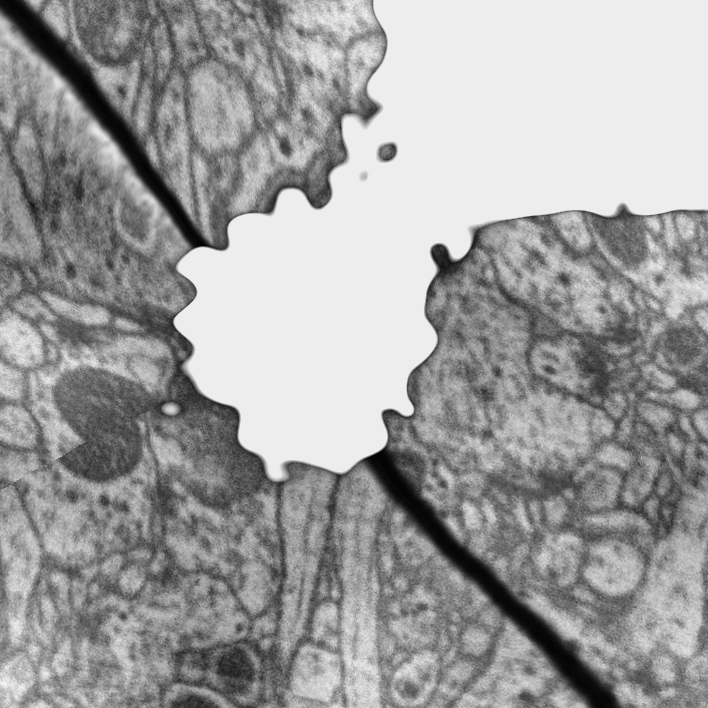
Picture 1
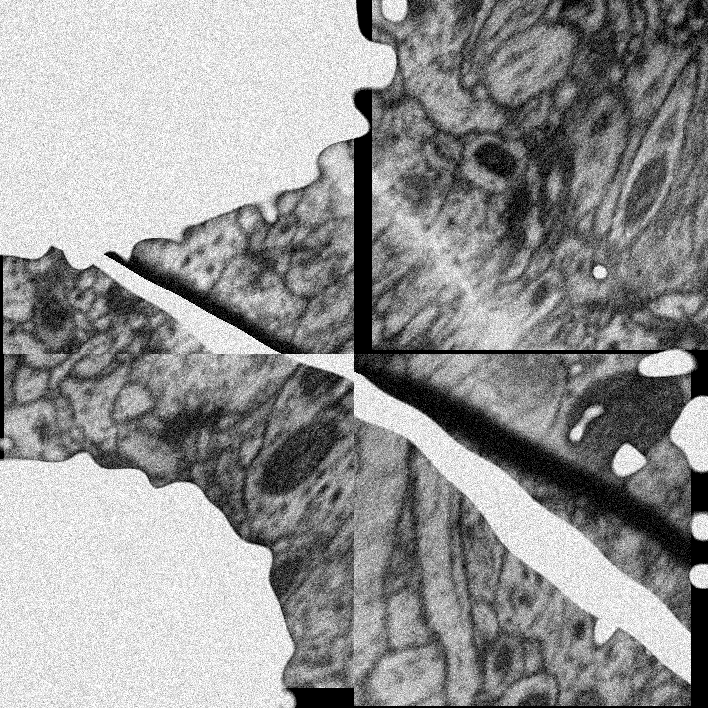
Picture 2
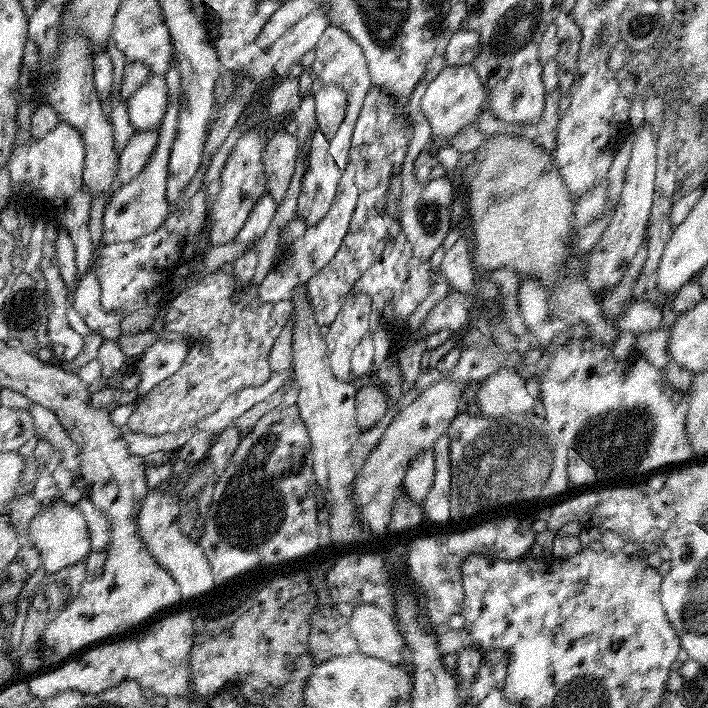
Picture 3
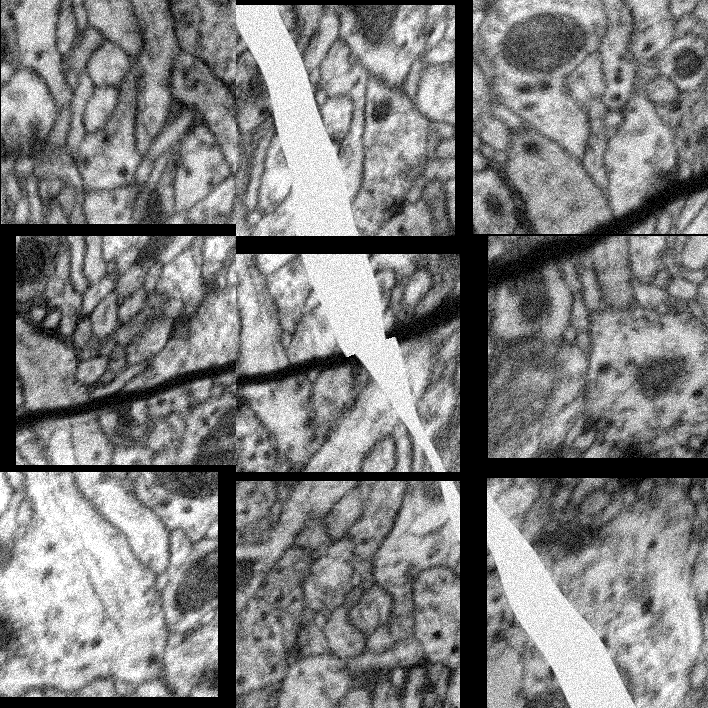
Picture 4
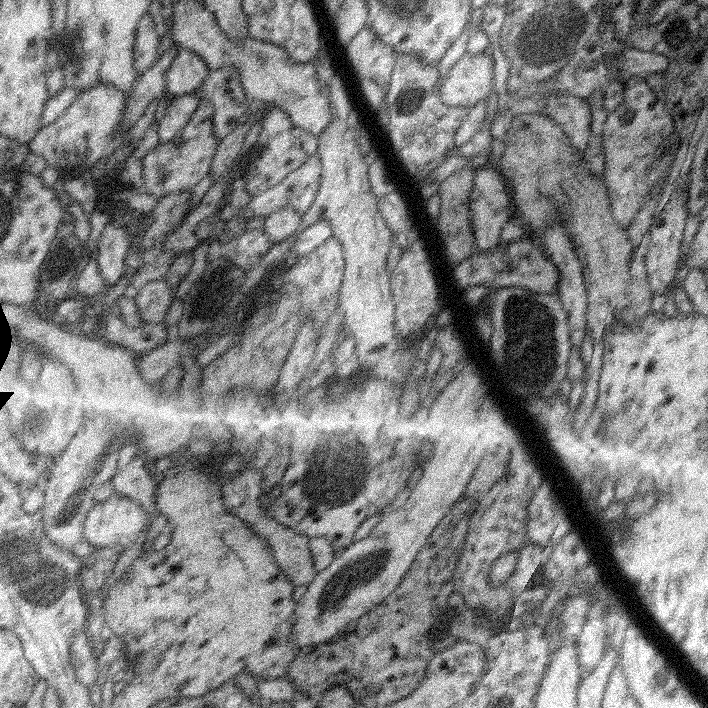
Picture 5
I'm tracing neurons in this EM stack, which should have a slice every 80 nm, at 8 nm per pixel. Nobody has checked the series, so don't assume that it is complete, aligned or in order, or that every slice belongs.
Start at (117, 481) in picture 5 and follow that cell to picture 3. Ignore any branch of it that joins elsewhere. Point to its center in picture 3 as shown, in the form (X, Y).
(101, 534)

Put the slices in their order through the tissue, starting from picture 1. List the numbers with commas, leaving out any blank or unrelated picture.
1, 2, 3, 4, 5

